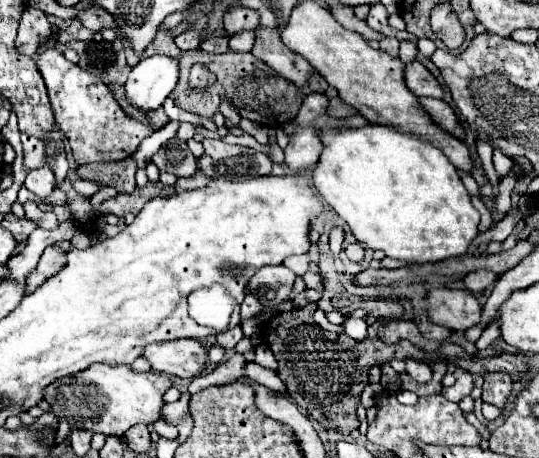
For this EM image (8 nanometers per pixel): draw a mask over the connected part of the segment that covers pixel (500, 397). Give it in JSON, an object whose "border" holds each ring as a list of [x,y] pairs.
{"border":[[[488,372],[484,374],[484,386],[482,386],[482,400],[488,404],[494,404],[496,408],[504,410],[508,396],[512,392],[512,378],[506,372]]]}

